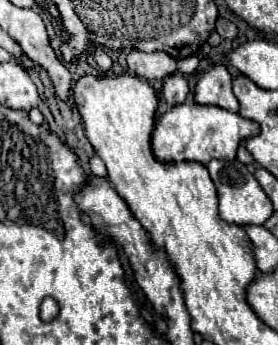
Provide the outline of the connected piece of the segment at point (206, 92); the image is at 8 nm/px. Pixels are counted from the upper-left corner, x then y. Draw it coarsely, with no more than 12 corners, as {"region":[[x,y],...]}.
{"region":[[225,66],[195,86],[195,102],[239,112]]}

